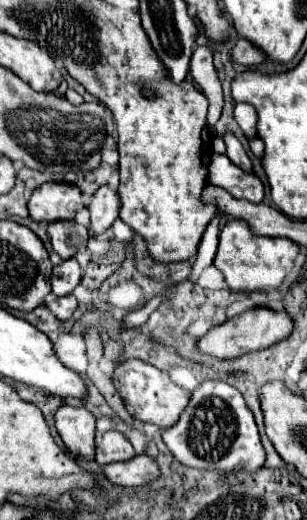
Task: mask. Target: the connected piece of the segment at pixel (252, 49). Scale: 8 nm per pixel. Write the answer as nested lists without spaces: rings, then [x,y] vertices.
[[[239,39],[231,51],[233,59],[241,65],[259,65],[261,61],[265,61],[265,55],[247,39]]]

